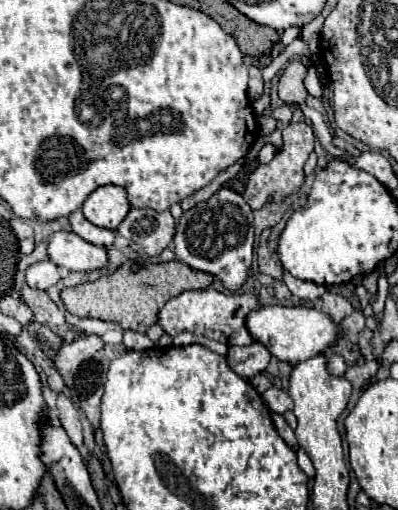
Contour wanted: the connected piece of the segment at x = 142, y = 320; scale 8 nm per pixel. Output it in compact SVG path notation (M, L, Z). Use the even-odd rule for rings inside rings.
M127 260L113 274L101 276L95 282L85 282L73 288L61 290L61 300L65 310L73 316L99 318L119 324L123 330L147 332L149 326L157 322L157 312L173 296L179 296L185 290L201 290L211 284L213 276L193 270L179 260L165 264L153 264L147 260Z

